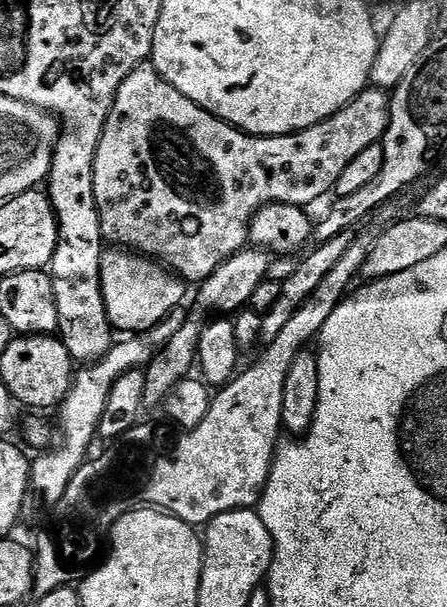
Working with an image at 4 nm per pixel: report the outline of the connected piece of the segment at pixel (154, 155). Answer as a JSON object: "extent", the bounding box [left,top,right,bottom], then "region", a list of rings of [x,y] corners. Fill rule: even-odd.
{"extent":[95,65,390,281],"region":[[[152,65],[139,66],[125,78],[123,85],[119,85],[119,93],[109,111],[95,157],[95,205],[99,209],[101,232],[106,244],[117,249],[140,253],[168,267],[185,281],[190,281],[189,279],[200,281],[211,277],[211,273],[215,273],[215,269],[219,269],[223,261],[227,261],[236,251],[242,250],[250,242],[249,224],[253,222],[255,213],[260,207],[266,207],[268,203],[290,203],[296,207],[305,207],[316,199],[323,198],[328,191],[332,192],[339,181],[339,173],[343,173],[343,169],[347,169],[347,165],[351,165],[351,161],[355,161],[355,157],[359,157],[363,149],[371,149],[371,145],[380,143],[384,139],[385,131],[389,128],[390,102],[390,96],[384,90],[366,89],[342,111],[335,113],[323,123],[316,123],[313,127],[295,131],[292,135],[246,135],[237,127],[215,118],[210,111],[195,105],[195,101],[183,97],[183,93],[172,87]]]}

